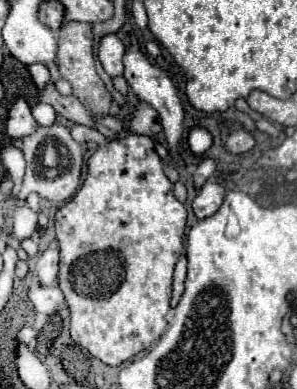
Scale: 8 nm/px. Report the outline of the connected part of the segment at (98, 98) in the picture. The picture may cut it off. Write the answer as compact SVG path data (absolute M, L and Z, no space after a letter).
M65 22L59 28L59 48L57 48L57 68L61 72L61 78L65 78L71 88L73 96L79 98L79 102L91 110L93 114L107 114L111 106L111 94L107 92L105 84L95 72L95 58L93 58L93 32L91 24L87 22Z

